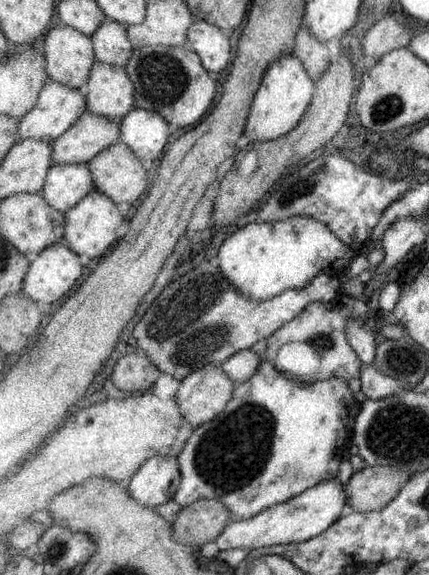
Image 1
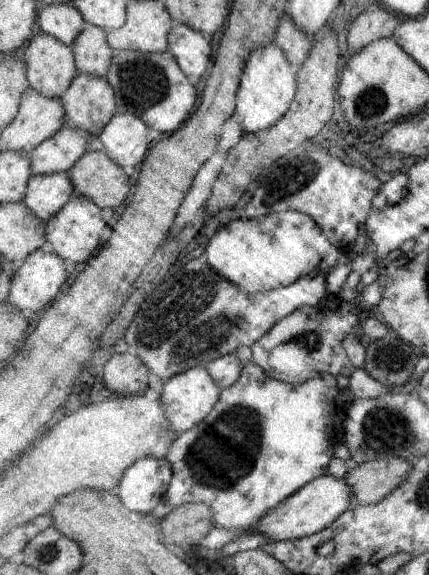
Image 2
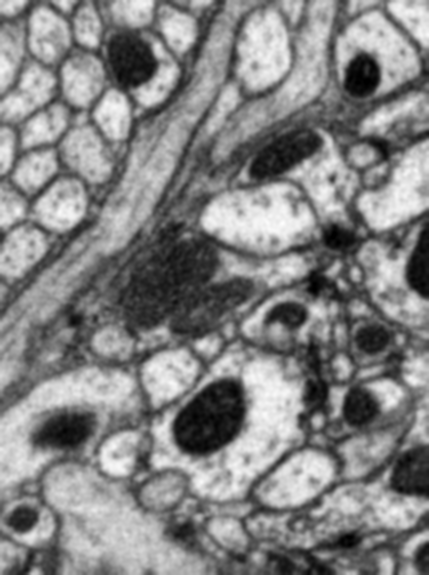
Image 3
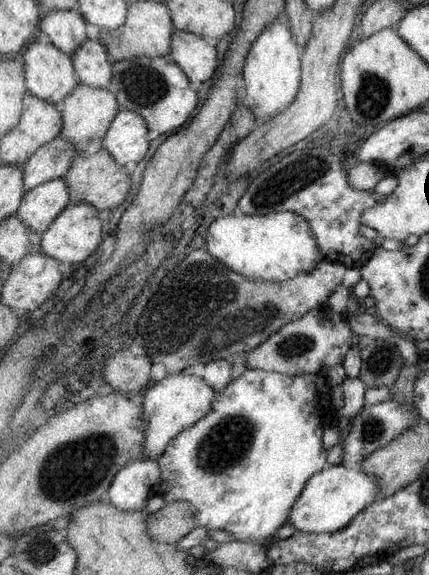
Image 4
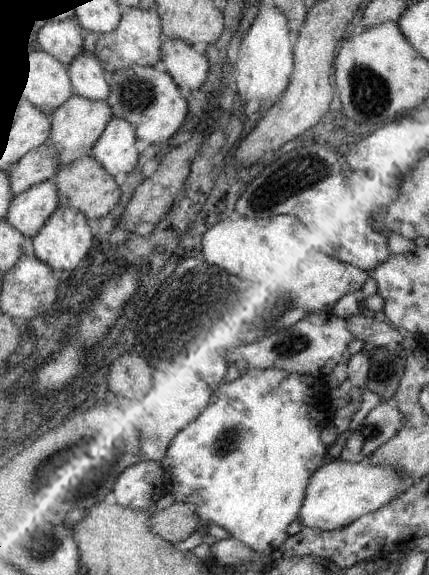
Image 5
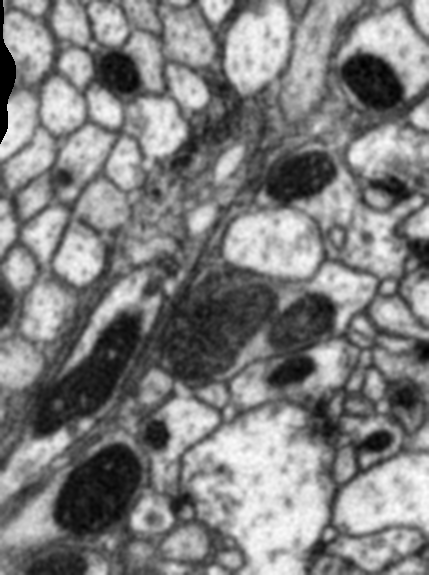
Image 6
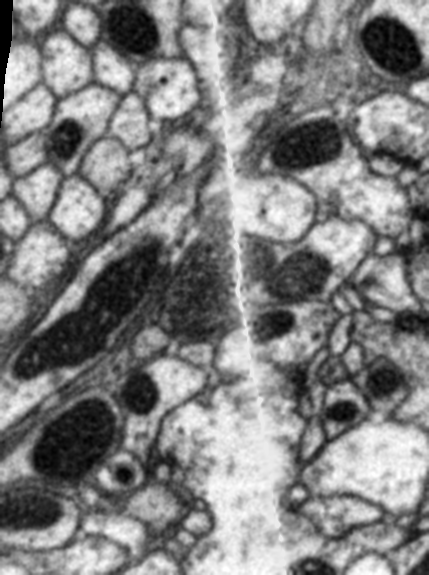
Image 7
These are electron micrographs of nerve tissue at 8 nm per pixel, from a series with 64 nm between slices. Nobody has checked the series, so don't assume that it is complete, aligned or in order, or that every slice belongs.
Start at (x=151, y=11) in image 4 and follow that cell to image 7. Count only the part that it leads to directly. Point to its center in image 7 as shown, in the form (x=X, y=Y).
(x=149, y=29)

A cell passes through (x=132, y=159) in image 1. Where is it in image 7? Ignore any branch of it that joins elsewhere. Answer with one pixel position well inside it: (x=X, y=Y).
(x=107, y=167)

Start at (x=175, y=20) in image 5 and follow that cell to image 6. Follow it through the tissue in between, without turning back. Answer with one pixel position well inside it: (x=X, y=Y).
(x=187, y=38)

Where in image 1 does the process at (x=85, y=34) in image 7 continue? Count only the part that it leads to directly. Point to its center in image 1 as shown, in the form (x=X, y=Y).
(x=83, y=14)

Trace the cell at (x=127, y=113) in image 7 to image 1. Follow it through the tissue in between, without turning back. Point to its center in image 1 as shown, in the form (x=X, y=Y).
(x=147, y=134)

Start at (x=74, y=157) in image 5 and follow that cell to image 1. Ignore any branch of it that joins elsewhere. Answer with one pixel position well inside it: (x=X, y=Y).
(x=110, y=95)

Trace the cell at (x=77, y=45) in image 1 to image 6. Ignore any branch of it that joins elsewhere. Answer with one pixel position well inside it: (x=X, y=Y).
(x=63, y=111)

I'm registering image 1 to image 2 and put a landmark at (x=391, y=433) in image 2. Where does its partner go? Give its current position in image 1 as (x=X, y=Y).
(x=400, y=437)

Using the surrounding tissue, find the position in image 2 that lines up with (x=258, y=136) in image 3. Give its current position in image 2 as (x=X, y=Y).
(x=263, y=166)

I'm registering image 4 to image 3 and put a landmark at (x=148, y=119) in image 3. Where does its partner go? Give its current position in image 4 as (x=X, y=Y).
(x=164, y=139)

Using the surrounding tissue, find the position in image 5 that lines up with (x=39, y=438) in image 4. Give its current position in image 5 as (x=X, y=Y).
(x=39, y=445)

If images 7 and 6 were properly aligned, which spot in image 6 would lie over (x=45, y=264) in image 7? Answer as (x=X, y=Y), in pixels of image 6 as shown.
(x=52, y=317)

